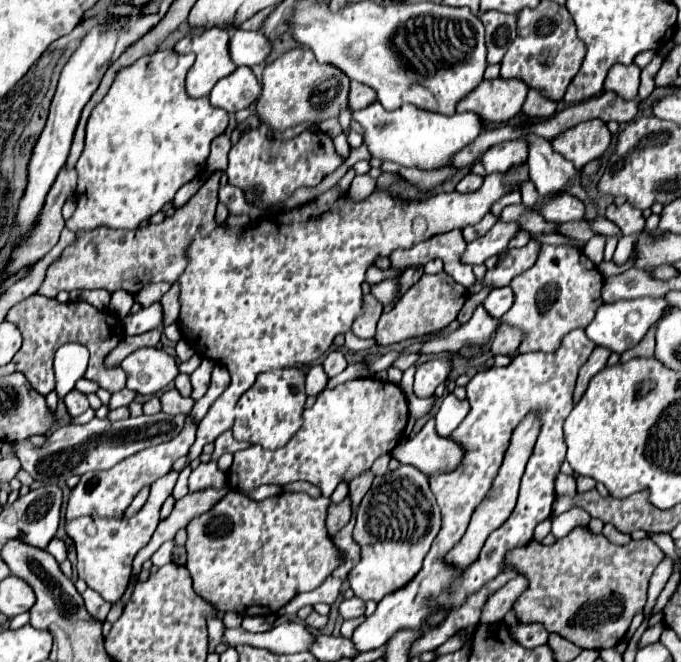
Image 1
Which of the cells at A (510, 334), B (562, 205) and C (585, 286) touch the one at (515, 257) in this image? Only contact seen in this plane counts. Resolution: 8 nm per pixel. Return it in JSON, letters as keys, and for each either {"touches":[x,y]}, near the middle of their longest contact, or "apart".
{"A":"apart","B":"apart","C":{"touches":[528,268]}}

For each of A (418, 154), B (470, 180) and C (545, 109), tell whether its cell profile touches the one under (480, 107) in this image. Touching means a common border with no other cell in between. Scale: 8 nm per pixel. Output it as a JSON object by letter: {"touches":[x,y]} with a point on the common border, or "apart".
{"A":{"touches":[475,114]},"B":"apart","C":{"touches":[524,100]}}

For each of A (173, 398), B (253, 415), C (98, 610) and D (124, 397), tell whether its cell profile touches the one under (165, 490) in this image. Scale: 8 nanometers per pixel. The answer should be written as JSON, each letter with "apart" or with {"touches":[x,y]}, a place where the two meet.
{"A":"apart","B":"apart","C":{"touches":[100,595]},"D":"apart"}

